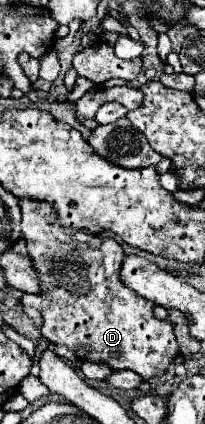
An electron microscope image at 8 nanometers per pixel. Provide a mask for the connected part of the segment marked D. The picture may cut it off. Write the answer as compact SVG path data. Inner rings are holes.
M19 200L21 204L21 234L27 242L29 256L35 264L37 276L41 280L41 294L23 294L21 304L33 306L43 316L43 336L53 344L63 344L79 356L79 360L99 362L111 370L133 370L143 382L149 382L167 372L169 364L179 356L179 348L173 336L173 328L167 320L157 320L153 316L153 304L143 300L131 288L119 282L119 270L123 262L121 246L107 236L89 234L83 230L71 230L59 224L53 204L37 200Z

